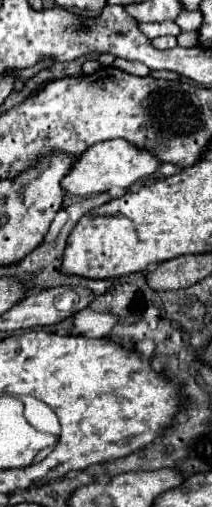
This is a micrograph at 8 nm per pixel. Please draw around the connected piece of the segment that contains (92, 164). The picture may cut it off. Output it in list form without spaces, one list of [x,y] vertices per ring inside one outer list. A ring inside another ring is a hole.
[[[112,139],[112,141],[96,143],[88,147],[88,151],[78,155],[70,173],[60,181],[60,185],[66,193],[80,195],[80,197],[104,193],[104,191],[110,191],[112,187],[128,189],[138,179],[152,175],[158,169],[158,165],[160,161],[148,151],[140,151],[138,147],[132,147],[132,143],[126,143],[124,139]]]

